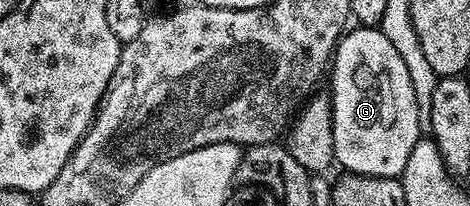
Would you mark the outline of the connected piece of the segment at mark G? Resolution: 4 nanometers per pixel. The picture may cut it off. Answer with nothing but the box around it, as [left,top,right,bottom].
[328,27,423,178]

